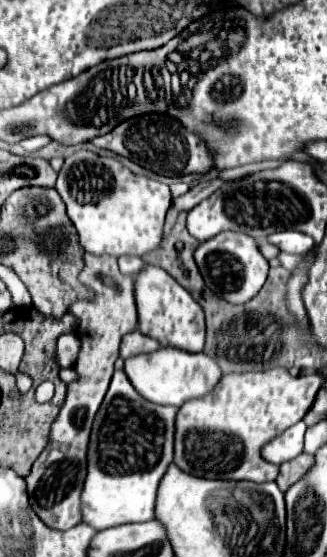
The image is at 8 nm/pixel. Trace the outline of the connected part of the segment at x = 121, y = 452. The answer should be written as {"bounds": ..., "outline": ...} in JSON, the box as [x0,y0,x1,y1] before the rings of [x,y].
{"bounds":[80,370,176,530],"outline":[[[124,370],[114,372],[104,402],[96,412],[88,442],[88,474],[80,496],[84,524],[94,530],[106,530],[128,522],[154,520],[156,486],[172,462],[176,412],[176,406],[160,406],[144,400]]]}

